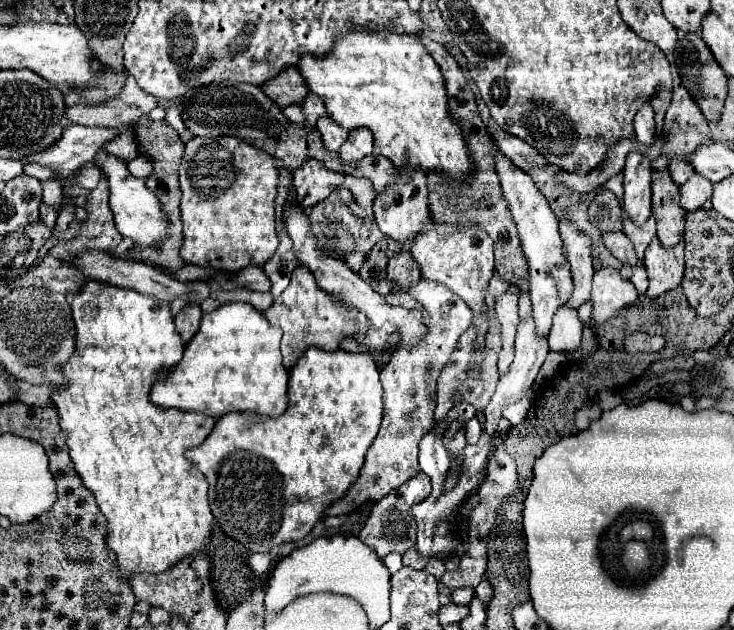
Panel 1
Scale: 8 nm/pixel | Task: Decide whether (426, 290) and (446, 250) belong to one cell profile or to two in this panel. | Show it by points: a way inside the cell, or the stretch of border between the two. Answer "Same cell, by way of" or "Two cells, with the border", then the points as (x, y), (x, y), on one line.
Two cells, with the border (421, 278), (447, 285), (448, 289), (459, 295), (463, 302), (466, 302), (467, 306), (470, 306), (470, 309), (473, 311), (473, 324)

